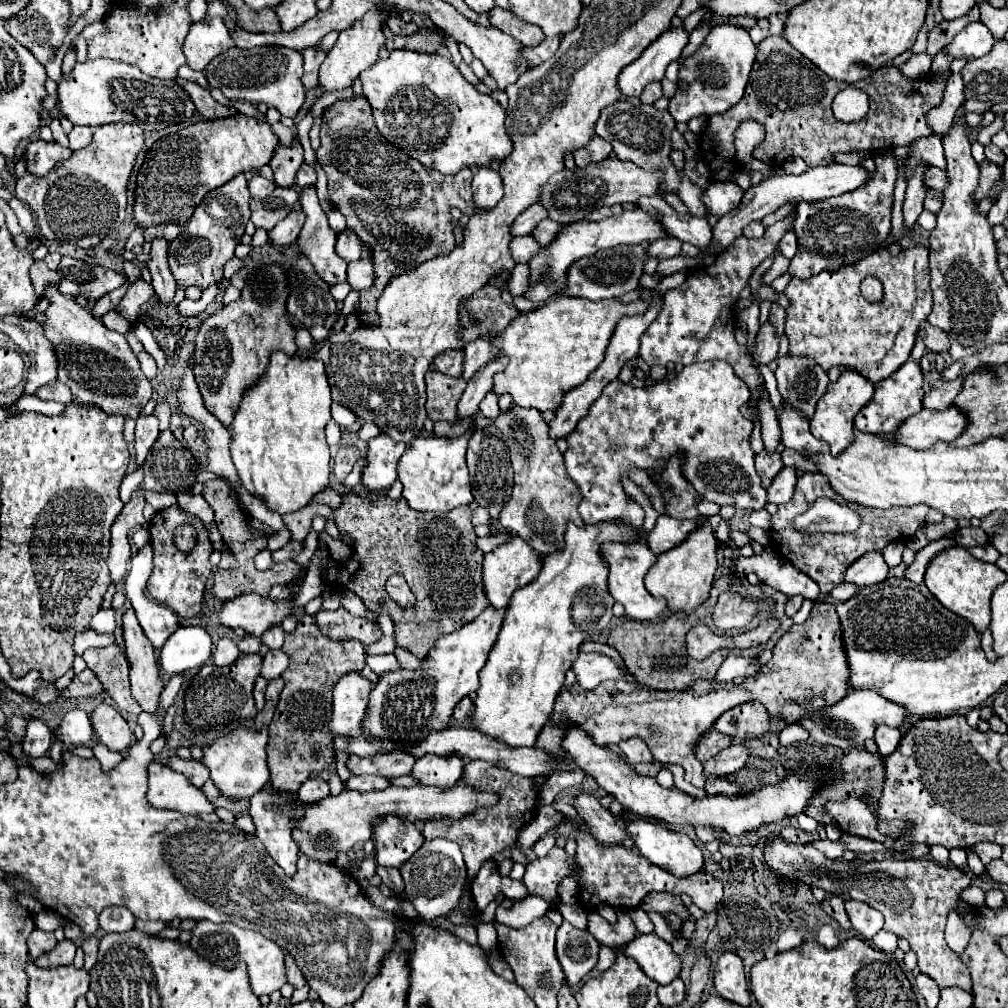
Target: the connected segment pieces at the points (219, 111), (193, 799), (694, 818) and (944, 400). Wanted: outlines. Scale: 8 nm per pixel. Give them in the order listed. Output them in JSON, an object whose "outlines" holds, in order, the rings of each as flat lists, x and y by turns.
{"outlines":[[[176,78,176,82,188,90,188,94,190,94,190,98,192,98,196,110,198,110,206,120,220,120,220,118,230,118,230,116,236,116,236,114,238,114,238,110,234,110,234,108,230,108,230,106,222,106,220,102,216,102,206,88,202,88,202,86,194,84,194,82,180,80,180,78]],[[150,762,148,766,148,802,156,808,170,808,182,814,198,816,204,812,216,812,216,806,206,794,190,784,186,776,174,772,170,766]],[[568,724,562,748,566,752,570,752,576,766,586,770,592,778,596,778,596,782,608,794,612,794,624,808,628,808,628,810,632,810,632,812,636,812,640,816,650,816,650,818,664,820,668,824,726,828,726,832,730,836,740,836,744,832,754,832,756,828,760,828,764,824,782,822,784,818,790,818,790,816,796,816,798,812,804,812,810,796,816,792,820,782,824,780,822,776,814,776,814,774,812,776,808,774,804,778,786,776,782,782,778,782,774,786,756,788,756,790,752,790,752,792,748,792,746,796,740,796,740,798,706,796,702,800,694,800,692,796,684,794,682,790,676,790,676,788,666,790,666,788,662,788,656,782,656,778,638,776,630,764,626,764,618,754,610,752,608,748,596,746,592,742,592,738,586,736,586,732,582,732,578,726]],[[940,378,930,388,930,392,924,396,922,404,928,410,944,410,954,402,954,398,958,396,960,390,962,390,962,378,956,378,952,382,946,382,946,380]]]}

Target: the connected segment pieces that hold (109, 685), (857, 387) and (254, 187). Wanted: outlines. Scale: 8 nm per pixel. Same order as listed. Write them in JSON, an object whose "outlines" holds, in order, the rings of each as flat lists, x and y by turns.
{"outlines":[[[110,644,106,648,90,648,82,658,86,660,86,666,98,676,104,690,116,702,118,710,134,716,142,712,138,702,132,700,128,680,130,662,126,660,126,654,122,648,118,648,118,644]],[[850,368,844,370,834,384,828,384,828,392,816,404,816,414,810,420,810,432,830,446,832,456,840,454,844,448,848,448,848,444,852,444,854,416,872,400,872,396,874,396,874,384,870,384,870,380,864,380,860,372,854,372]],[[254,176,252,180,248,180,248,188,250,188,250,196,260,200,260,198,266,198,276,186,272,180,266,180,262,176]]]}

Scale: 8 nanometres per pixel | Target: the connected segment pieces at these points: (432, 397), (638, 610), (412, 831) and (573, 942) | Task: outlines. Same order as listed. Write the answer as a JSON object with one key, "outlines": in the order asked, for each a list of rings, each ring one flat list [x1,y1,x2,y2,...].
{"outlines":[[[430,370,426,372,426,412,428,416,436,420,446,420,454,422,458,418,456,404,466,388,466,380,462,378,452,378,442,372]],[[606,542,602,546,602,556,606,558,608,568,610,568,610,576,608,576,610,594,614,596,616,602,620,602,626,608,626,614,632,620,638,620,638,622,654,622,654,620,662,618,664,612,668,610,666,608,666,600,654,598,644,586,644,578,646,578,648,570,656,562,656,556,650,552,650,548,646,544,640,544,640,542,638,544,630,544,630,546]],[[382,816,382,820,374,824,372,840,376,846,376,860,386,868,400,868,424,844,424,836,416,824,402,824,398,816]],[[562,922,556,934,556,956,566,974,568,986,574,988,598,962,598,942,588,930,578,930]]]}

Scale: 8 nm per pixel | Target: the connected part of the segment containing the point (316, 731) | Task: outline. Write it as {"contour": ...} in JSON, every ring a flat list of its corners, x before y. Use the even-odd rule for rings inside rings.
{"contour":[[304,614,296,630,286,634,286,642,282,646,282,650,290,656,290,666,282,674,286,686,268,726,268,770,274,790,296,792,310,774,322,772,330,766,334,760,330,744,334,736,328,732,326,724,332,712,332,690,344,674,366,666,366,652,360,640,330,640,328,636,322,636,316,626,316,620],[314,748,322,752,314,752]]}

